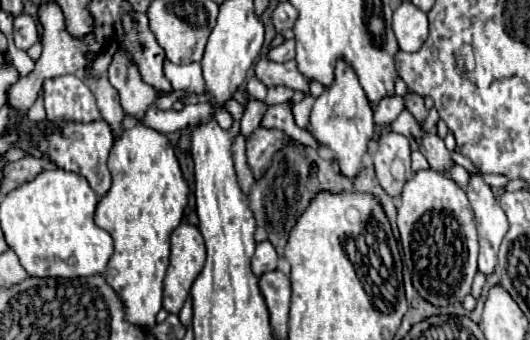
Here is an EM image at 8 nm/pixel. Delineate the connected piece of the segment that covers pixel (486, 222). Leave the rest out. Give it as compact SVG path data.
M470 173L468 183L468 199L476 213L476 229L478 229L478 271L484 275L492 273L496 267L496 251L508 231L508 219L494 199L490 185L482 179L480 173Z

